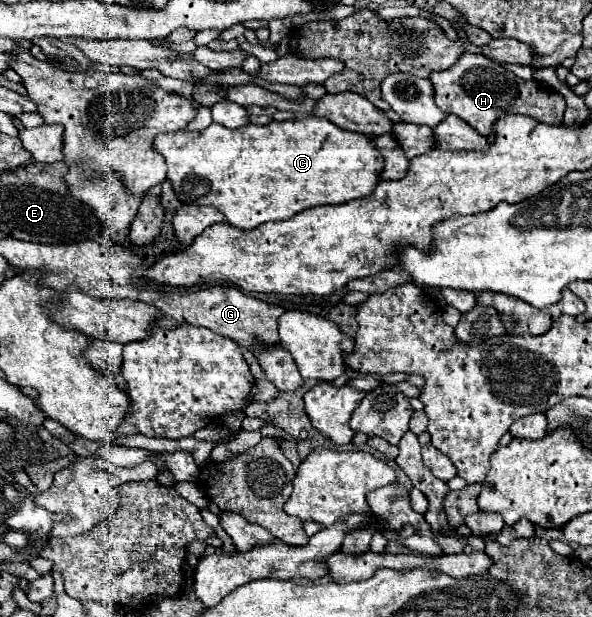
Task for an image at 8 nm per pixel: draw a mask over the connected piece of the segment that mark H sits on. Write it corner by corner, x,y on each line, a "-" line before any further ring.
466,53
462,55
462,59
458,59
458,63
454,63
454,67
430,75
430,81
436,91
438,107
446,113
458,115
484,137
490,137
494,133
494,123
508,113
528,115
548,125
562,125
564,121
566,101
558,91
548,91
542,83
534,79
524,81
512,71
506,71
500,63
490,61
482,55

